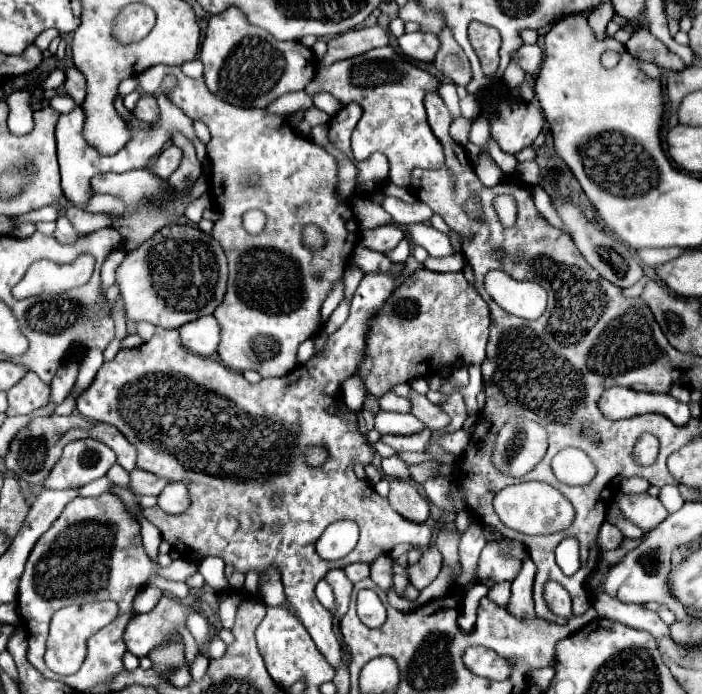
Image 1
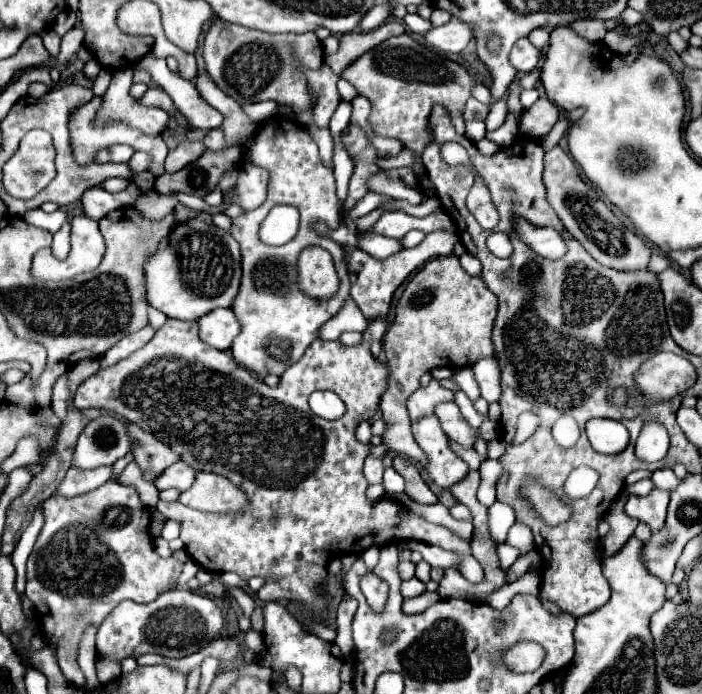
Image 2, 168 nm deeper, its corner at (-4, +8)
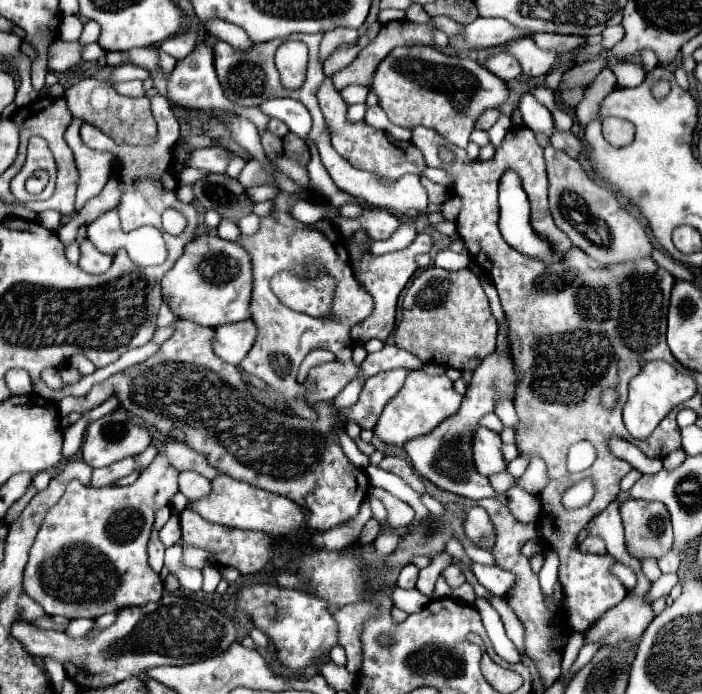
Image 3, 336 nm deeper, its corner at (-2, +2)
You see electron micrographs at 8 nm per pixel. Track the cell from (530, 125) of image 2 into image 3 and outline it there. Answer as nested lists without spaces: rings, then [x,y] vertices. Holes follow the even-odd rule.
[[[557,128],[551,134],[551,144],[553,144],[553,148],[567,152],[571,158],[577,158],[583,152],[583,144],[581,144],[581,140],[575,134],[561,132]]]

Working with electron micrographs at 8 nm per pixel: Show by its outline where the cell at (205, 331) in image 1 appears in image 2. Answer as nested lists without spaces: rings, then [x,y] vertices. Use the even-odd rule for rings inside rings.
[[[217,308],[199,320],[201,340],[217,350],[227,352],[239,332],[241,324],[231,308]]]

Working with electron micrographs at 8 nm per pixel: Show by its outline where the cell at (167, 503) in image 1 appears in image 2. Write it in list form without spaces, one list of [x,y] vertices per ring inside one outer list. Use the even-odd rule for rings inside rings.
[[[199,472],[195,484],[181,494],[179,502],[203,512],[245,512],[249,508],[249,498],[241,488],[211,472]]]

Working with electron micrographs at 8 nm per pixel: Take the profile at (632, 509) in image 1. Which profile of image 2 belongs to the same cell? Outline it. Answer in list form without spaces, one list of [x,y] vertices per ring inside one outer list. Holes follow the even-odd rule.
[[[653,488],[647,496],[629,496],[625,504],[627,516],[645,522],[651,532],[659,532],[665,526],[667,516],[667,504],[669,504],[669,492]]]

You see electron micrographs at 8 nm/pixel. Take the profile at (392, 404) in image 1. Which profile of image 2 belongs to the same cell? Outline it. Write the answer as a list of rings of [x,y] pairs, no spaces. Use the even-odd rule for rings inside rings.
[[[431,380],[427,386],[421,386],[419,390],[415,390],[411,394],[411,398],[407,400],[407,410],[409,410],[409,418],[411,420],[419,420],[423,416],[431,416],[435,406],[441,402],[451,402],[455,396],[451,390],[443,388],[439,384],[439,380]]]

